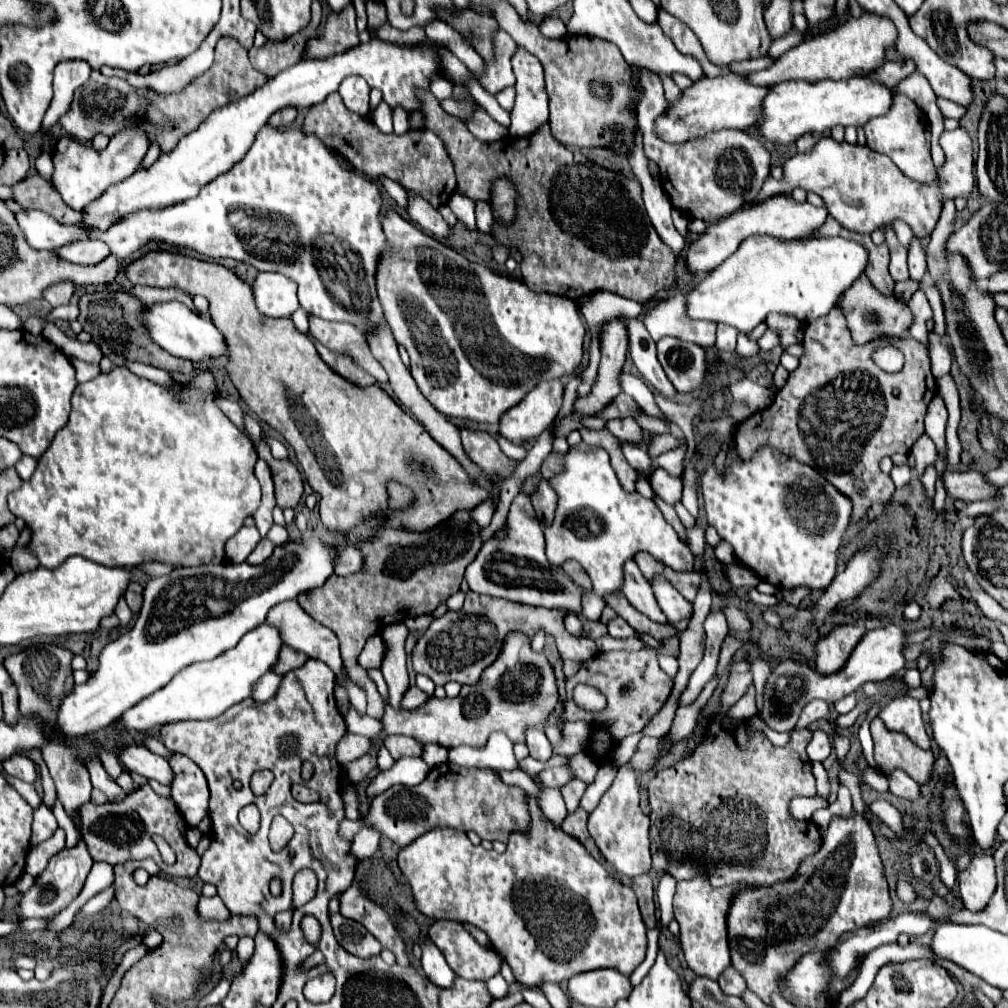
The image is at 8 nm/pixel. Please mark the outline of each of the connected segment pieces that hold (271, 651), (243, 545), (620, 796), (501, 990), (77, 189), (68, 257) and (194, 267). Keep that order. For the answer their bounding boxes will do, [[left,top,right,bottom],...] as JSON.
[[120,623,284,733],[226,527,260,563],[588,765,650,877],[486,973,508,999],[52,129,148,211],[56,241,108,265],[124,251,490,533]]

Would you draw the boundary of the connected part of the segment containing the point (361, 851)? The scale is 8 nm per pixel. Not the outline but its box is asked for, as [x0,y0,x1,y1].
[352,825,380,861]

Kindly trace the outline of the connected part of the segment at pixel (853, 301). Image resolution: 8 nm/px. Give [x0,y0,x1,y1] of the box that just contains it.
[840,277,912,345]

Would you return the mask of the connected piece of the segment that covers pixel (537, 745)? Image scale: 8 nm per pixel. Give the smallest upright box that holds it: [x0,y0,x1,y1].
[526,727,552,761]

